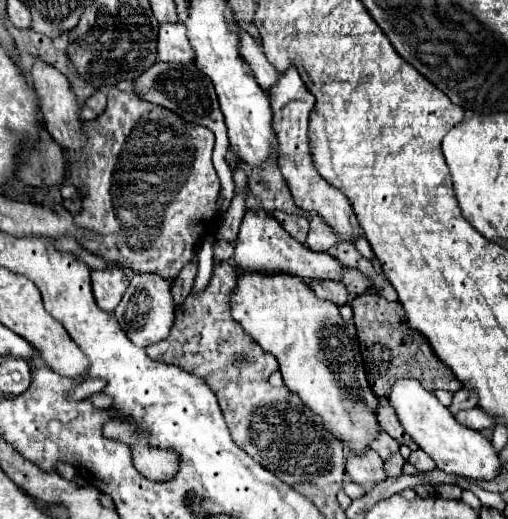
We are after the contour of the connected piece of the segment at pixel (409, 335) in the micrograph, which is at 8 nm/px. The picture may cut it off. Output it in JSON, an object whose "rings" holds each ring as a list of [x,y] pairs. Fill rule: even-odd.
{"rings":[[[365,291],[351,301],[351,307],[353,307],[353,321],[355,321],[359,345],[361,345],[367,379],[377,397],[387,397],[389,387],[401,377],[421,381],[427,391],[445,389],[455,393],[461,389],[461,383],[455,379],[451,369],[447,369],[437,359],[427,339],[421,333],[409,329],[405,311],[397,301],[387,301],[379,293]]]}

